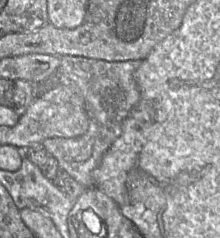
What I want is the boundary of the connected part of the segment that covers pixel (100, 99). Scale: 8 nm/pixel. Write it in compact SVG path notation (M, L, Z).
M60 56L58 69L46 80L52 86L64 84L72 87L84 99L89 118L88 130L73 138L52 137L42 144L48 155L57 159L59 168L86 188L94 186L93 171L121 131L121 124L131 109L138 104L140 92L134 74L142 60L106 61L83 56Z

